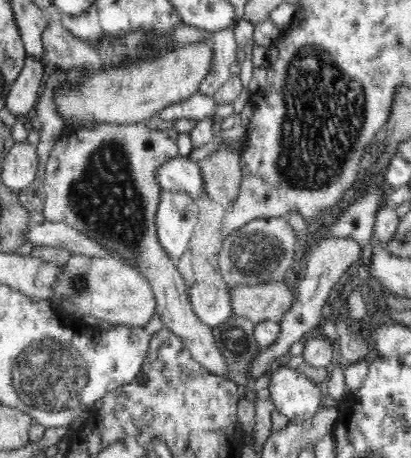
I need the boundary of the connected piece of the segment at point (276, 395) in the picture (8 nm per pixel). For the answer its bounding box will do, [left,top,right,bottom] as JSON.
[268,367,321,422]

